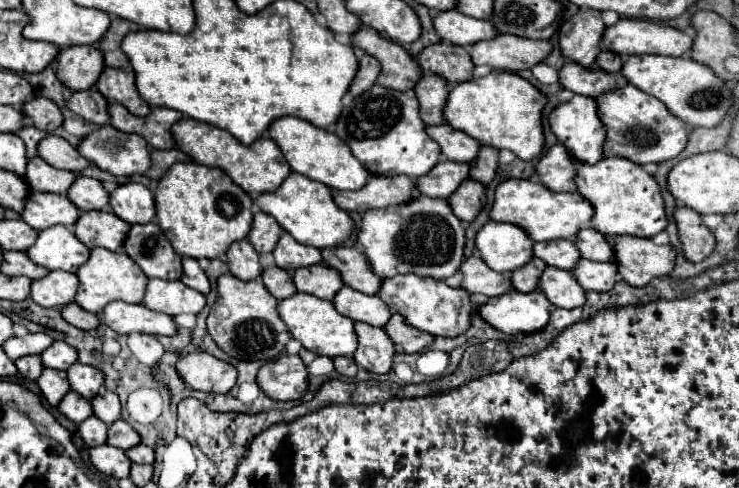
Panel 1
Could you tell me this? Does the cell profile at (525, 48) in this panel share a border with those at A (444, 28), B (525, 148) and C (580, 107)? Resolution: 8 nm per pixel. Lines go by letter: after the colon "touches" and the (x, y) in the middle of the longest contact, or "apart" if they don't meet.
A: touches (482, 40)
B: touches (505, 70)
C: apart

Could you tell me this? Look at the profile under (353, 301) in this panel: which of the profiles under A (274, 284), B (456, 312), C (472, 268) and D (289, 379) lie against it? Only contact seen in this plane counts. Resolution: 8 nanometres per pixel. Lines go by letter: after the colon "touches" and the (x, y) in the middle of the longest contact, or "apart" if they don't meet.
A: apart
B: touches (384, 303)
C: apart
D: apart

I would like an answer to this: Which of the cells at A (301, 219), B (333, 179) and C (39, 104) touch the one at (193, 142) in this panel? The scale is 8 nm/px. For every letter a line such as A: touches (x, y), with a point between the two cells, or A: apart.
A: touches (273, 190)
B: touches (279, 150)
C: apart

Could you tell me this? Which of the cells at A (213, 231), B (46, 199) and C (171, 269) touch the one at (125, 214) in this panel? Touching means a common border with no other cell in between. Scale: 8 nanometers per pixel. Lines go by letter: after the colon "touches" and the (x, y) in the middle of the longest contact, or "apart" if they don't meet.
A: touches (154, 205)
B: apart
C: touches (142, 224)

